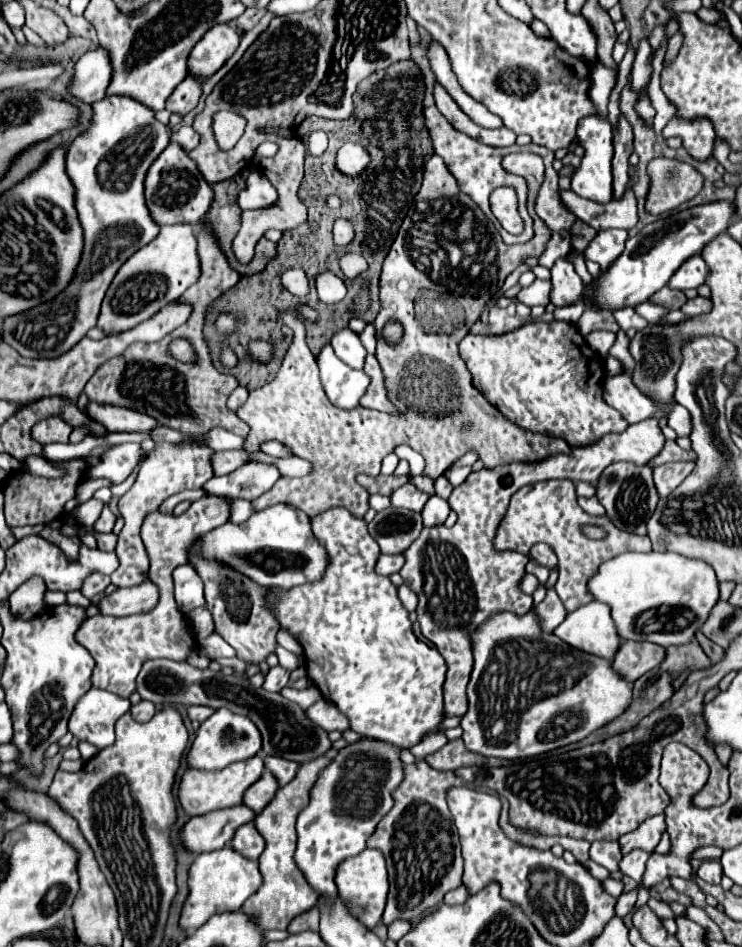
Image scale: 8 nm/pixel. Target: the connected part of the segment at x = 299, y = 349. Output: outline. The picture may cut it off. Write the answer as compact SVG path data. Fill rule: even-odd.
M528 151L512 153L504 157L504 169L514 175L526 177L528 181L527 209L534 221L534 239L530 239L528 243L506 245L496 229L490 231L488 227L488 231L484 229L484 233L472 231L472 239L458 241L458 247L462 249L460 265L456 269L448 267L444 275L440 267L438 281L432 279L432 261L428 257L428 239L432 239L432 233L426 233L426 229L432 231L434 227L426 227L426 203L442 199L464 199L462 191L456 185L456 179L446 169L442 157L432 155L424 163L424 181L416 195L416 203L406 215L406 221L402 223L398 237L384 261L380 275L382 309L374 325L382 329L386 321L398 319L404 325L404 339L398 347L388 347L386 343L378 341L376 359L384 371L390 401L406 403L404 415L394 417L364 407L356 407L350 411L332 407L324 391L320 389L320 383L312 379L316 377L318 365L304 341L304 321L296 315L296 311L280 313L278 323L294 329L294 343L286 351L276 379L260 389L250 391L248 401L236 413L250 425L250 435L246 437L244 449L258 451L258 445L268 439L278 439L294 449L290 445L294 439L294 443L298 443L294 455L308 459L314 465L314 471L304 479L278 479L278 483L268 493L252 501L256 511L262 511L276 503L290 503L296 509L302 509L306 515L314 517L324 509L342 505L356 517L364 517L370 505L368 497L362 497L362 487L356 485L354 477L358 473L378 475L382 459L392 453L396 445L408 445L418 451L426 459L426 475L434 479L468 451L476 451L486 469L510 463L540 463L552 455L568 453L566 441L518 429L514 423L504 419L472 387L470 373L458 355L458 343L468 335L488 299L518 267L518 261L522 257L542 255L546 243L552 237L550 227L536 215L534 208L544 180L543 159Z

